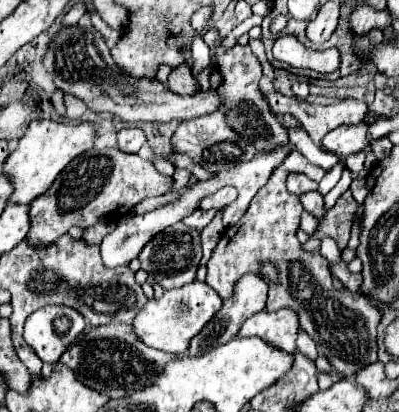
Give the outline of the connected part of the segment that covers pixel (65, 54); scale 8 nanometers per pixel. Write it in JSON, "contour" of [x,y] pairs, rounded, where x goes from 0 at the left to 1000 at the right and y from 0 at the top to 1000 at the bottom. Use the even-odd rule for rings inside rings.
{"contour":[[[175,61],[155,66],[120,109],[120,124],[110,133],[110,158],[120,177],[135,192],[135,206],[160,221],[180,226],[195,240],[206,240],[231,269],[276,269],[296,279],[306,294],[466,294],[486,284],[506,284],[516,274],[536,274],[556,265],[556,235],[546,235],[546,221],[501,221],[481,235],[456,235],[431,221],[421,221],[416,206],[401,197],[336,197],[331,187],[316,187],[281,148],[276,119],[261,100],[261,90],[236,66],[201,66]]]}

